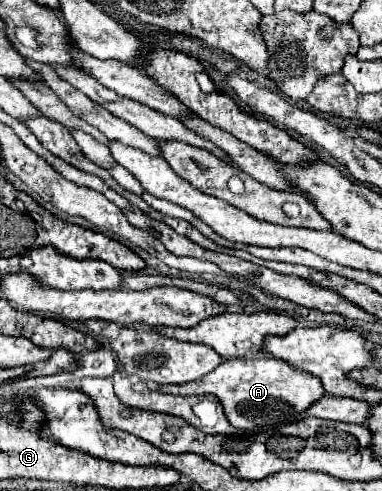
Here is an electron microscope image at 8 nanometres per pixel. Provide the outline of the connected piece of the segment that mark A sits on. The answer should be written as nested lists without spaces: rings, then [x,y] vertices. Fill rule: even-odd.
[[[249,358],[249,360],[223,360],[213,372],[201,380],[189,384],[169,384],[161,386],[167,394],[179,396],[205,396],[215,394],[225,408],[225,416],[231,426],[239,430],[265,430],[275,428],[277,424],[293,422],[293,414],[301,416],[311,404],[325,396],[323,384],[313,374],[281,362],[277,358]]]

